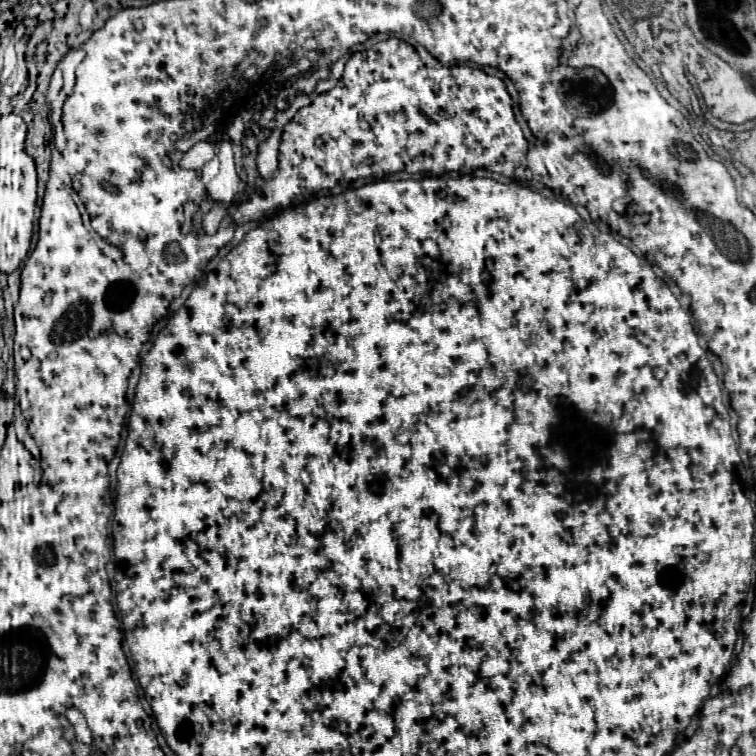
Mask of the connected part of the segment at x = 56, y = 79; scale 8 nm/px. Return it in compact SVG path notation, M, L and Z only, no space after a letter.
M59 64L52 75L49 87L47 89L47 92L48 92L47 104L53 103L58 93L61 91L62 86L63 86L62 71L61 71L61 67Z

